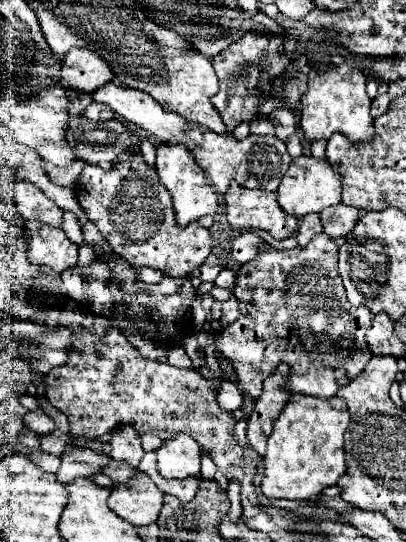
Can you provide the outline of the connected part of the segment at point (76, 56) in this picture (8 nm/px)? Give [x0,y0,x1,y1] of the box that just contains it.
[56,49,113,93]

